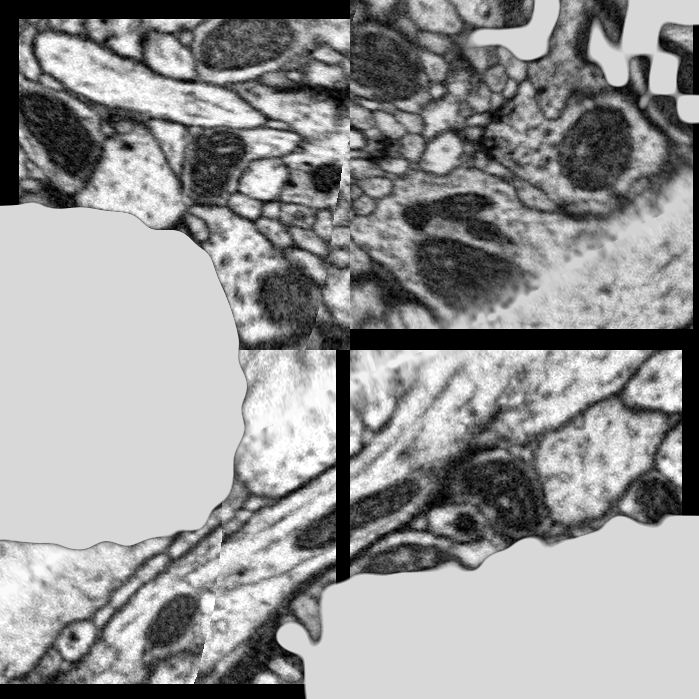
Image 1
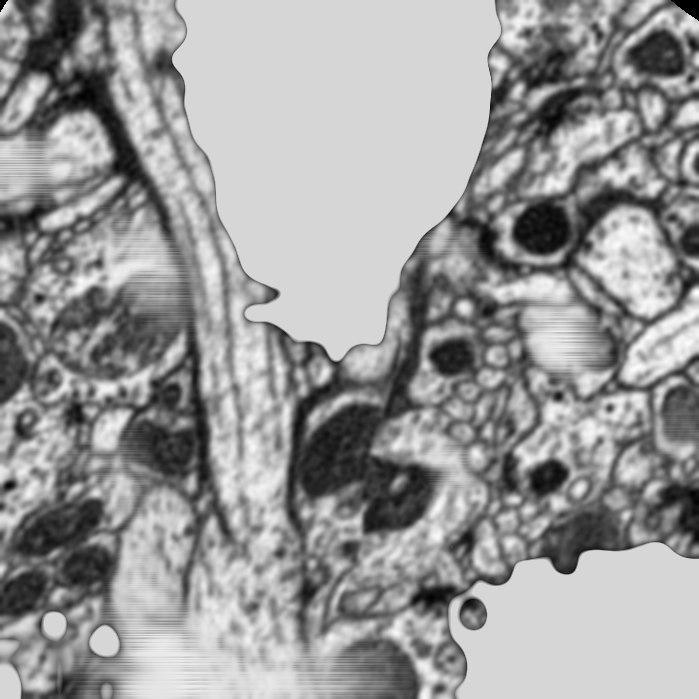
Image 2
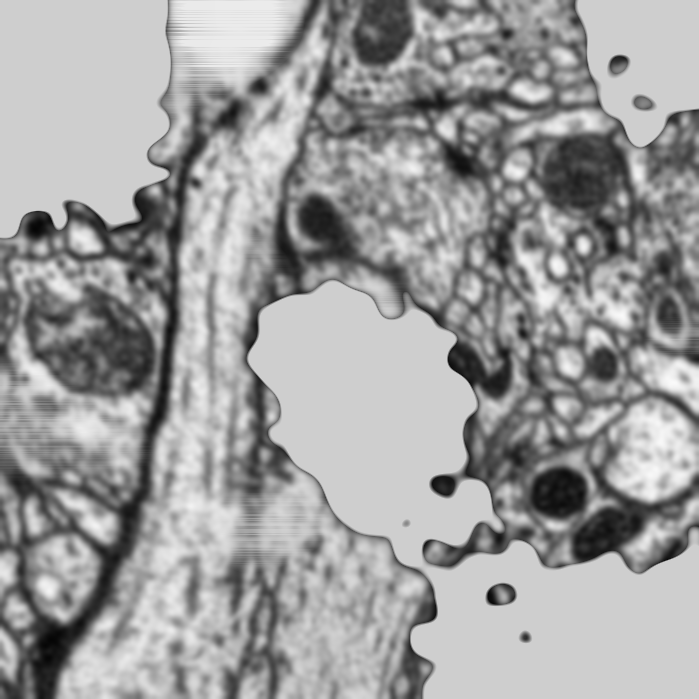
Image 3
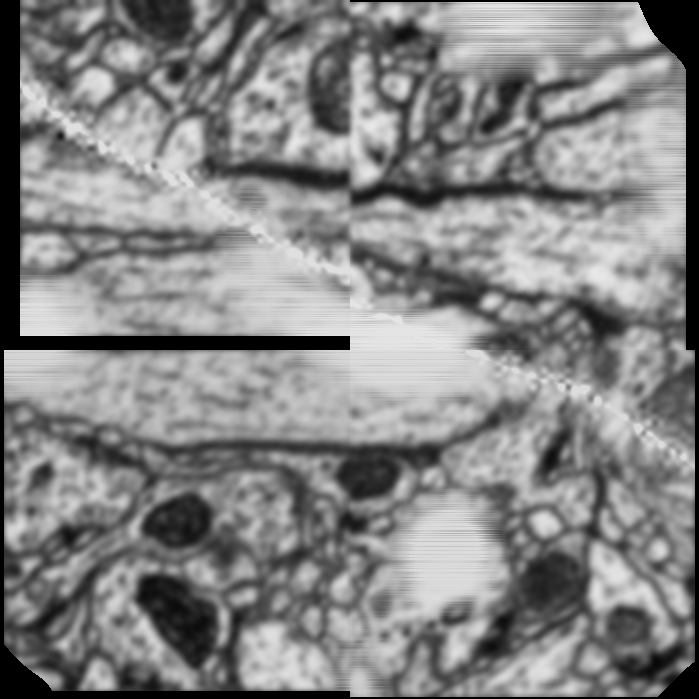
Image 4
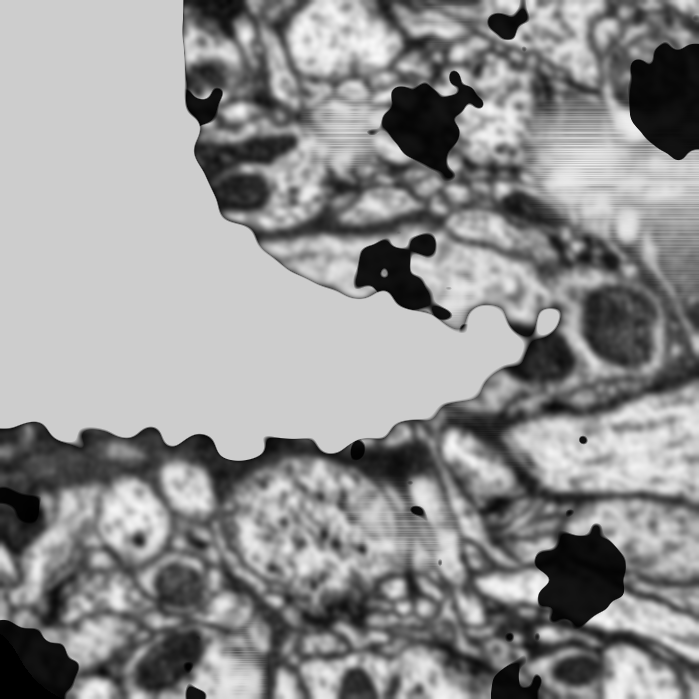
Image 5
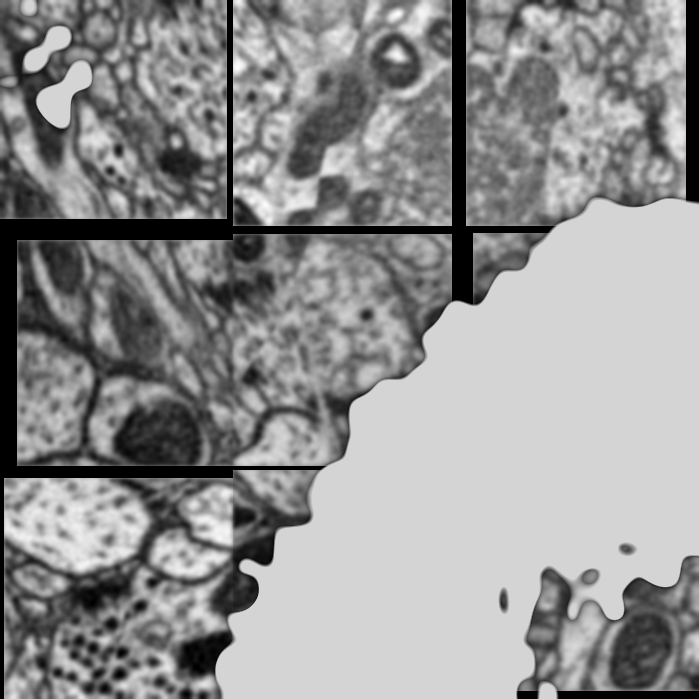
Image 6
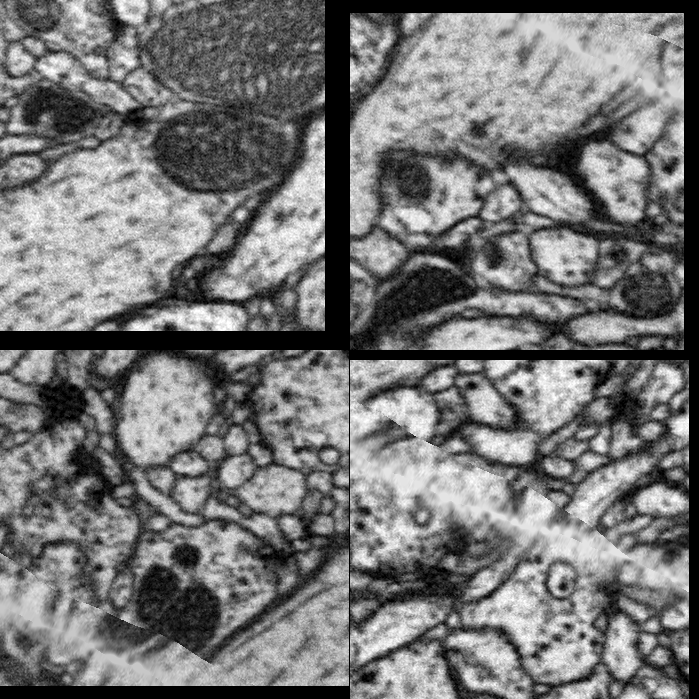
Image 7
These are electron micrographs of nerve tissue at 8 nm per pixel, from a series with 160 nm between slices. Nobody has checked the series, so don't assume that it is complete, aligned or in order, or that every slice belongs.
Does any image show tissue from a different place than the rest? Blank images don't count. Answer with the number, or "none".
6

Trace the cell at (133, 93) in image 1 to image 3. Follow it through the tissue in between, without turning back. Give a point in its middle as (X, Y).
(689, 385)

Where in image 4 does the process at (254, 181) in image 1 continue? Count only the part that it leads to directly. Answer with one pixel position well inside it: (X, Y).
(345, 587)

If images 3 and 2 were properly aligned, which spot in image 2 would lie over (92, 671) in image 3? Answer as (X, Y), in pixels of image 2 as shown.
(129, 47)

